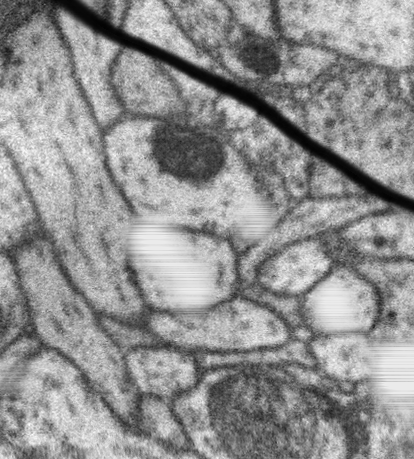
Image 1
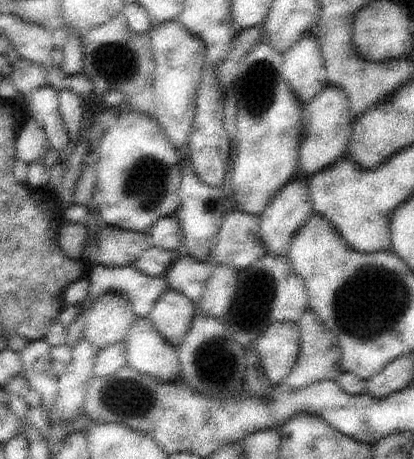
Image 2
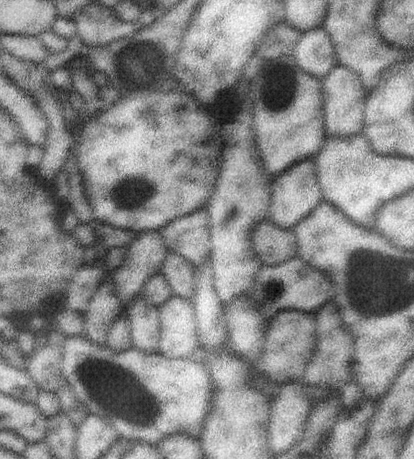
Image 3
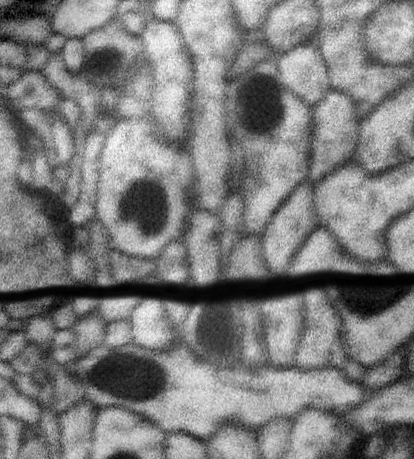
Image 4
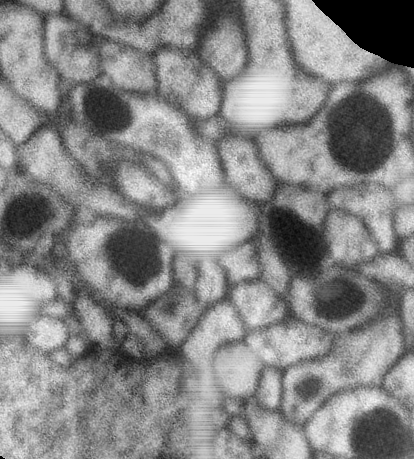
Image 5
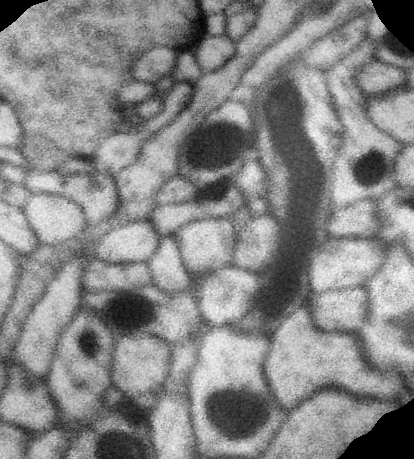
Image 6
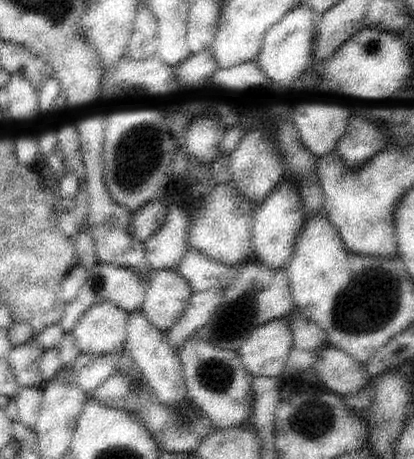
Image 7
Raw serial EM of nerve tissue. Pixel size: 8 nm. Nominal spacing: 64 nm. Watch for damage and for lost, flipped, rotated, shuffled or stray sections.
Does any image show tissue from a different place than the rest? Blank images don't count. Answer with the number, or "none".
1

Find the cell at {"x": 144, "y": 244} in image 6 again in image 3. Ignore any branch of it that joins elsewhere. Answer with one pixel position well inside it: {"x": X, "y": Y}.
{"x": 180, "y": 335}

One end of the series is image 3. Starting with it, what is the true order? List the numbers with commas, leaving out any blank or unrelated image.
3, 4, 2, 5, 7, 6

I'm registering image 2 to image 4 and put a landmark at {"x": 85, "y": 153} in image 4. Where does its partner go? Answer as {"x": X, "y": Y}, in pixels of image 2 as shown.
{"x": 83, "y": 143}

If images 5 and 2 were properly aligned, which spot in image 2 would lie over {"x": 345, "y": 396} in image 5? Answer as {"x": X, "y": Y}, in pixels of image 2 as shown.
{"x": 139, "y": 435}

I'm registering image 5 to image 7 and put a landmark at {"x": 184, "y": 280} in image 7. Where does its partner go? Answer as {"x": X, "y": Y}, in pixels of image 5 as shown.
{"x": 244, "y": 277}

